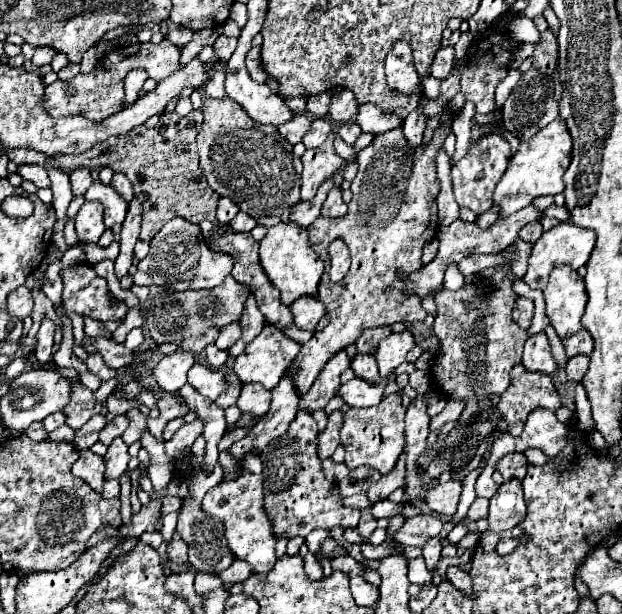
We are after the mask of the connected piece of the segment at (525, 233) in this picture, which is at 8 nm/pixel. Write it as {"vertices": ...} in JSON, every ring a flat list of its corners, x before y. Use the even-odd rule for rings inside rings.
{"vertices":[[532,222,532,224,526,224,520,232,518,232,518,238,524,240,524,242,536,242,540,236,542,236,542,226,540,222]]}

